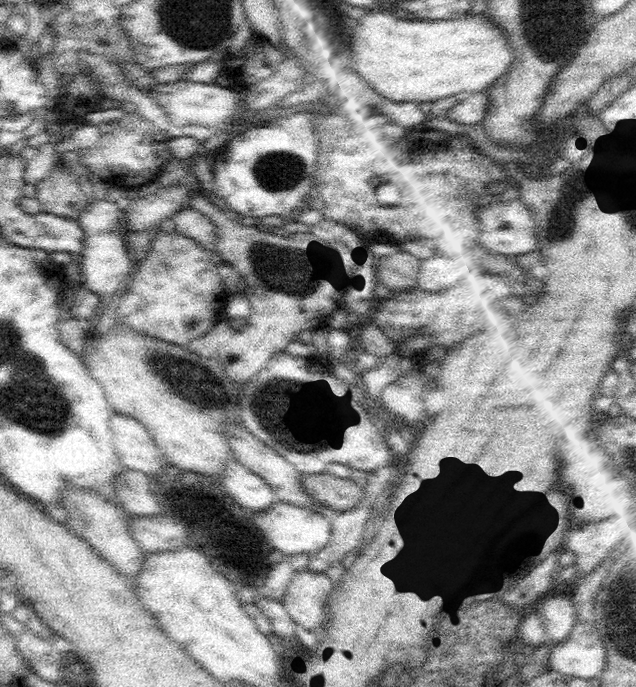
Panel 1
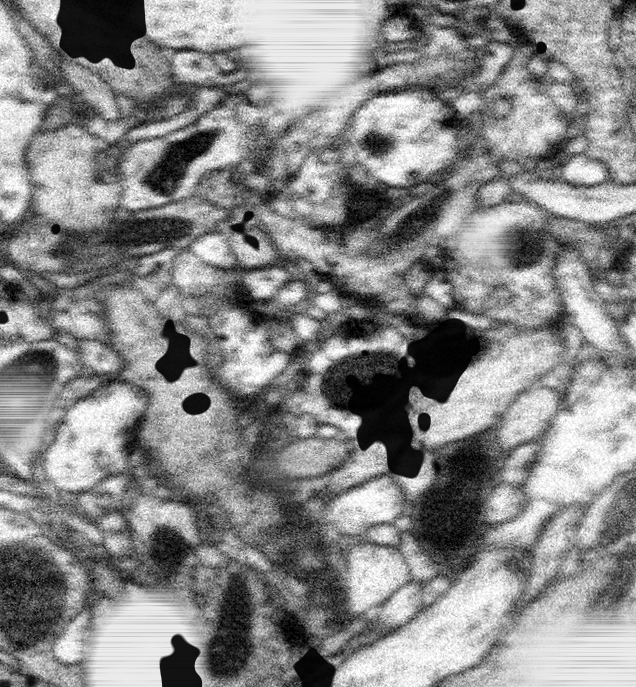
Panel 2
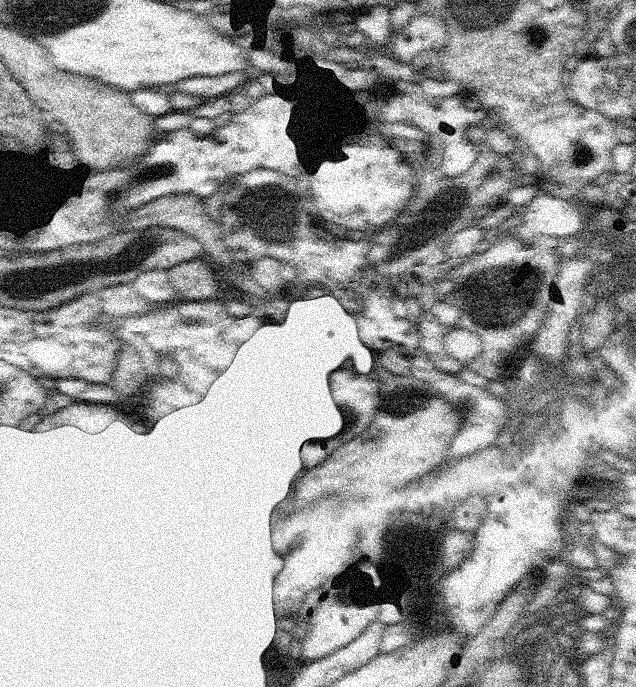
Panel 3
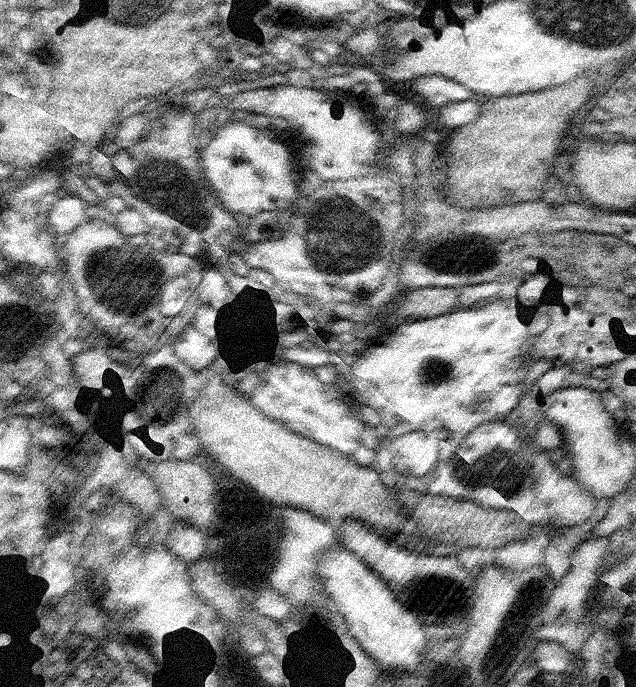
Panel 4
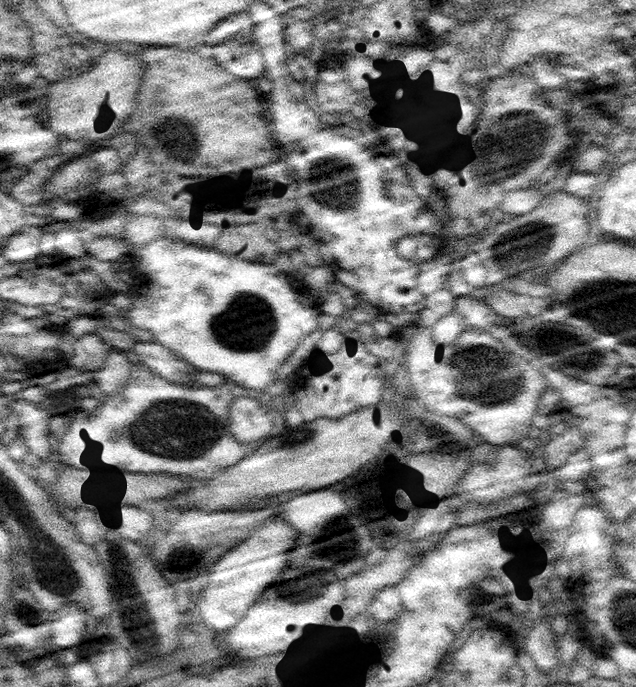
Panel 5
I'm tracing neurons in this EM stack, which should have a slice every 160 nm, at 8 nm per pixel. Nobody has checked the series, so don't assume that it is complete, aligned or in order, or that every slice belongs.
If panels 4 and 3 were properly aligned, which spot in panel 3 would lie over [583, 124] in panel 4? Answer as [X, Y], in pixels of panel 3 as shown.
[43, 122]

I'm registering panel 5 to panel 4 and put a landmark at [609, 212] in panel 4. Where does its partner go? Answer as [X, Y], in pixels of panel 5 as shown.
[76, 164]

